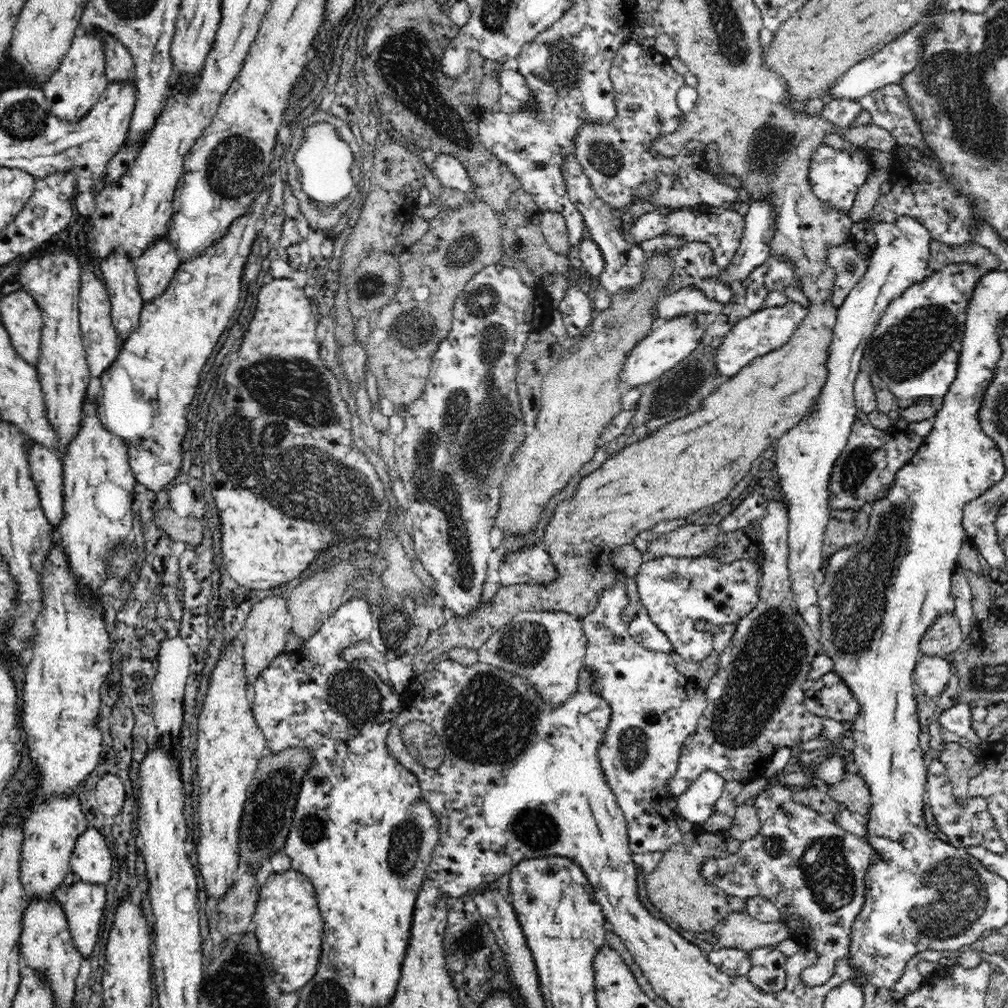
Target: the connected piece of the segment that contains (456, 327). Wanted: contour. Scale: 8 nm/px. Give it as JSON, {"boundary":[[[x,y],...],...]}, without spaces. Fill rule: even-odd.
{"boundary":[[[488,264],[473,274],[456,295],[451,309],[451,328],[432,354],[432,365],[421,395],[402,408],[406,428],[395,440],[397,472],[405,486],[412,538],[417,558],[438,580],[439,603],[456,618],[473,619],[481,611],[486,584],[488,555],[493,551],[489,536],[500,496],[500,478],[506,462],[524,441],[526,427],[516,394],[517,361],[528,334],[541,330],[540,316],[534,316],[537,290],[524,285],[514,267]]]}

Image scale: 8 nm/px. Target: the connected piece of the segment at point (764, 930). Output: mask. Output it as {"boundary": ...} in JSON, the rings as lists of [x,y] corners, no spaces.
{"boundary":[[[730,912],[724,926],[717,933],[722,947],[751,951],[762,947],[775,947],[790,938],[787,926],[779,922],[761,922],[746,912]]]}

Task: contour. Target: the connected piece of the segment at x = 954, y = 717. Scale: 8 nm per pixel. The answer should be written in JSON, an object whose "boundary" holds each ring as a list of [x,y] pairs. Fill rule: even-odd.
{"boundary":[[[958,703],[946,709],[940,716],[939,721],[948,732],[958,734],[960,738],[972,742],[972,744],[985,744],[986,739],[980,737],[975,731],[973,724],[973,709],[970,704]]]}

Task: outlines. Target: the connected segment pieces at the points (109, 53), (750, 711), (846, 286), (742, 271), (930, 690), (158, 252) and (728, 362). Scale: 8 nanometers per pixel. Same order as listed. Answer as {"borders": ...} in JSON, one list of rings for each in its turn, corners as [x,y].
{"borders":[[[[88,24],[89,34],[100,39],[107,79],[120,80],[121,77],[135,78],[135,62],[124,43],[111,32],[100,28],[98,24]]],[[[783,490],[780,491],[778,498],[766,500],[766,514],[758,523],[760,526],[758,535],[763,548],[760,560],[760,600],[748,616],[739,620],[736,634],[726,644],[724,650],[719,652],[720,660],[716,674],[705,688],[706,710],[696,728],[684,739],[678,754],[676,772],[672,772],[665,785],[670,797],[680,797],[688,789],[688,785],[692,784],[706,768],[719,772],[726,781],[744,778],[754,781],[760,777],[764,766],[775,751],[790,746],[794,740],[802,743],[808,738],[814,738],[822,728],[820,717],[808,712],[802,703],[804,693],[801,686],[808,676],[810,660],[819,652],[820,643],[817,633],[788,606],[792,600],[786,566],[790,521],[788,499]]],[[[852,246],[833,248],[830,252],[831,265],[836,271],[837,287],[834,289],[834,305],[838,308],[844,296],[866,274],[868,261],[858,257]]],[[[750,203],[747,214],[743,216],[741,239],[726,268],[722,269],[720,285],[732,290],[734,285],[742,285],[751,278],[751,274],[769,259],[769,241],[772,238],[772,207],[768,203]]],[[[922,656],[913,672],[916,689],[928,698],[938,699],[948,686],[952,673],[949,668],[948,658]]],[[[166,238],[159,240],[142,258],[135,260],[138,288],[145,304],[152,304],[163,296],[182,262]]],[[[790,301],[784,306],[772,306],[772,308],[758,309],[754,312],[744,314],[734,326],[732,326],[729,336],[726,336],[719,352],[718,361],[720,371],[725,378],[732,378],[739,373],[742,368],[749,366],[754,359],[784,347],[798,329],[800,322],[805,318],[807,308],[795,301]]]]}

